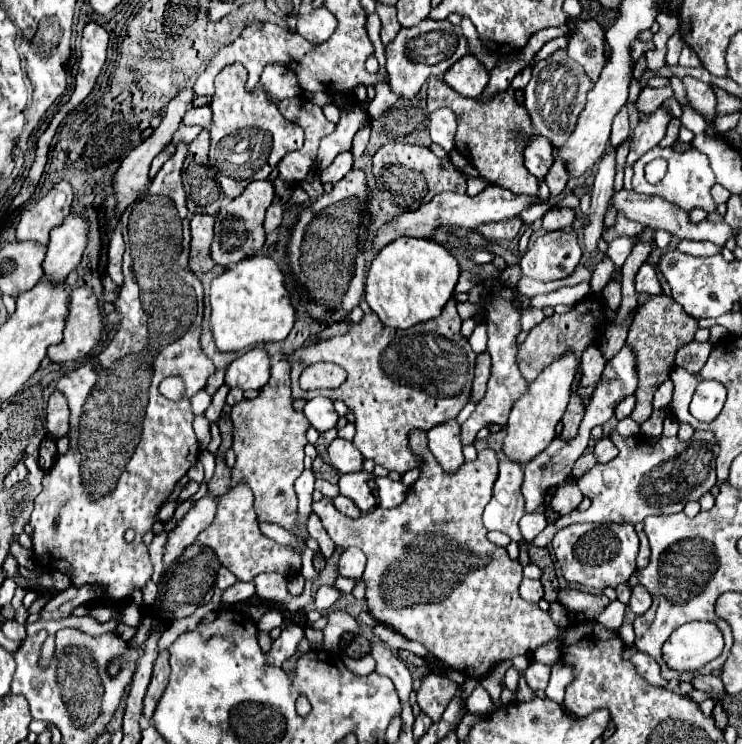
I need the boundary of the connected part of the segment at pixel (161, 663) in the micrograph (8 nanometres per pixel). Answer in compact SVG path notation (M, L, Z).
M160 651L158 659L154 661L154 673L152 673L152 681L148 685L146 697L144 697L144 709L142 715L146 719L150 719L154 715L156 703L162 697L166 685L168 685L168 675L170 675L170 665L168 665L168 651Z

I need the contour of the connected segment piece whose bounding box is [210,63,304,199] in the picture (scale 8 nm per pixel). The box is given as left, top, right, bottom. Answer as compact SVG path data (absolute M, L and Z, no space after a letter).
M234 63L234 65L224 67L216 75L216 81L214 81L216 91L214 91L214 97L210 103L212 113L214 113L214 119L210 123L210 163L212 163L212 167L216 167L218 183L228 199L238 197L248 187L250 181L268 179L268 175L278 165L278 161L286 153L300 149L304 143L302 129L290 121L282 119L278 107L266 97L266 93L262 89L256 89L254 93L246 93L244 85L246 85L246 69L242 65Z

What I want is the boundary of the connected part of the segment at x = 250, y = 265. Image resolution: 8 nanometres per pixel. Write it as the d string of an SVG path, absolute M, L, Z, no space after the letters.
M252 255L242 259L232 269L226 269L222 275L212 279L210 305L210 327L220 351L238 351L268 341L282 341L288 337L296 321L296 311L284 283L284 273L268 255Z

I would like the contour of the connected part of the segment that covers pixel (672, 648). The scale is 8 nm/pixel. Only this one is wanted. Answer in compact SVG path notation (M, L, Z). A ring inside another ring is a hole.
M692 621L678 627L664 643L664 663L678 671L692 671L716 659L722 647L722 633L712 621Z

